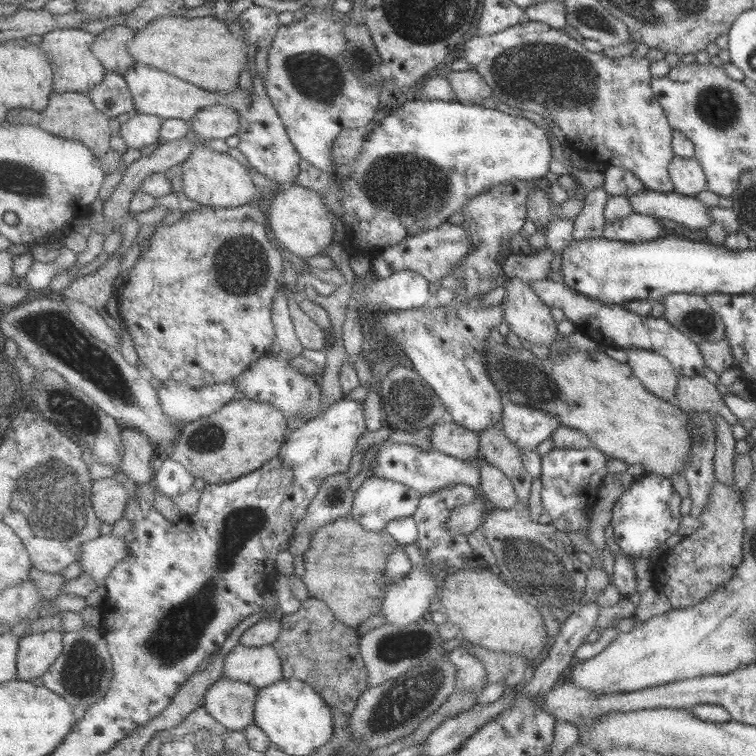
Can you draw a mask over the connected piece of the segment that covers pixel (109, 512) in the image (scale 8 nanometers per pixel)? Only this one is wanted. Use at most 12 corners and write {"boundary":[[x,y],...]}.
{"boundary":[[100,479],[93,508],[106,524],[124,518],[131,498],[125,484]]}

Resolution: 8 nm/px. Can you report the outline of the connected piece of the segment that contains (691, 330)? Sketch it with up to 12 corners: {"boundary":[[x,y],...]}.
{"boundary":[[704,296],[660,298],[662,317],[691,342],[724,338]]}

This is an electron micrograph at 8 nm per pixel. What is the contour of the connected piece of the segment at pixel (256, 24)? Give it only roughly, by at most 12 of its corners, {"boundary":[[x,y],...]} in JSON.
{"boundary":[[253,6],[237,23],[256,50],[269,49],[281,26],[279,12]]}

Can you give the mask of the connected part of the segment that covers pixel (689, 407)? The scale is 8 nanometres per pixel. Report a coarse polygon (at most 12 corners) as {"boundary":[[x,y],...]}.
{"boundary":[[703,374],[678,375],[674,395],[683,413],[717,412],[739,422]]}

